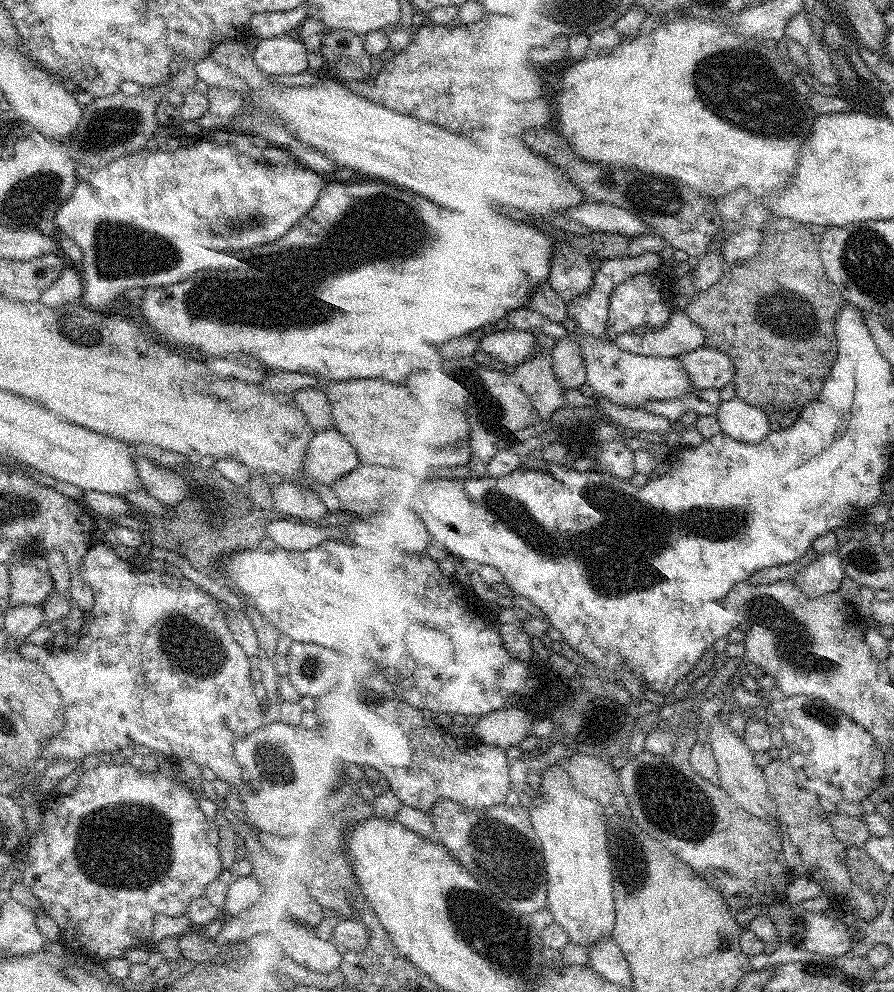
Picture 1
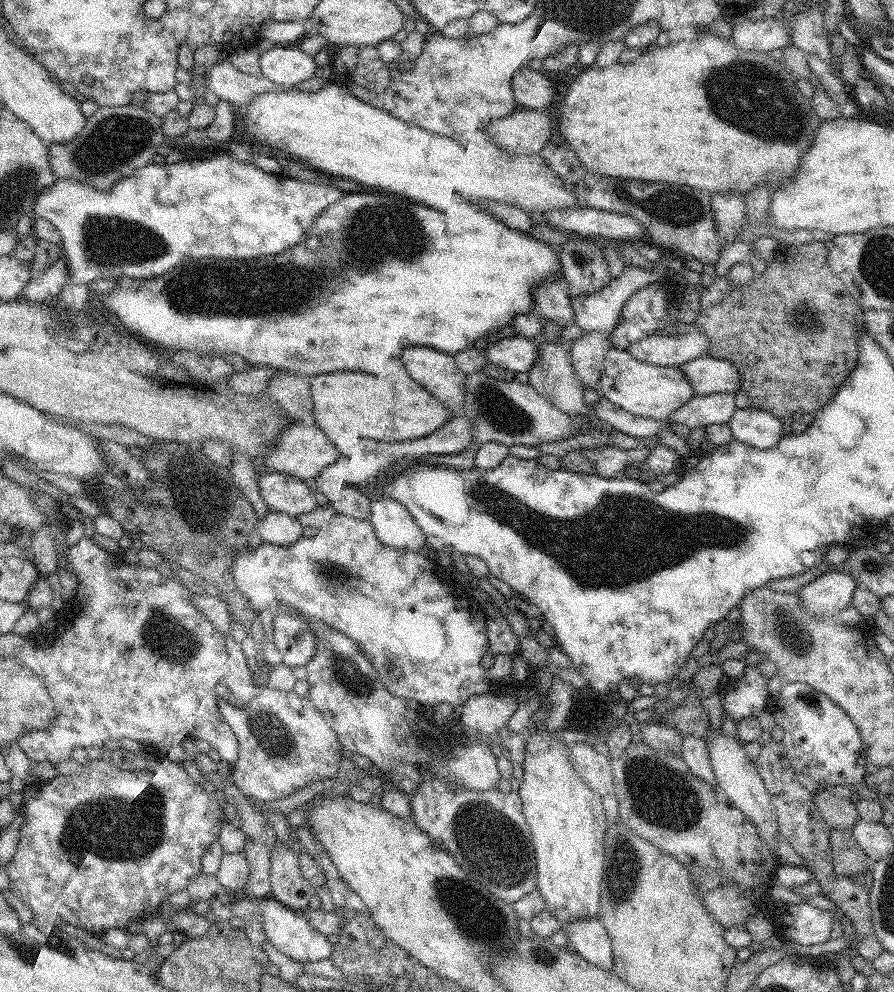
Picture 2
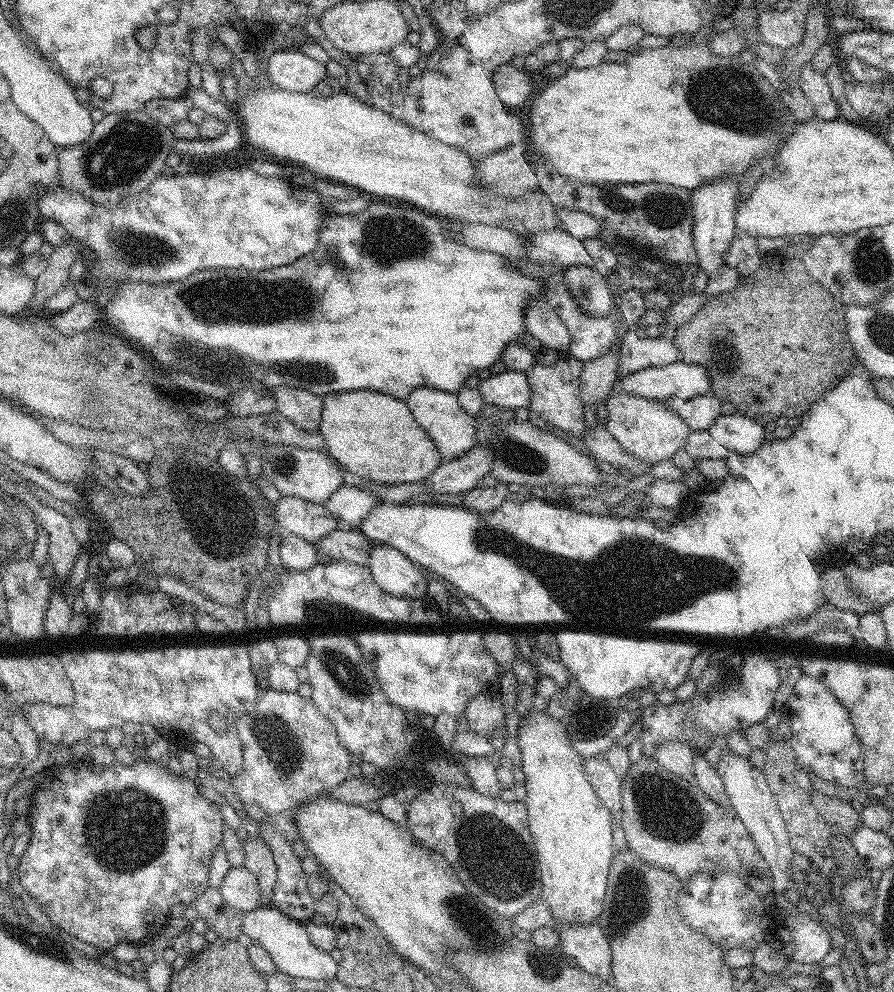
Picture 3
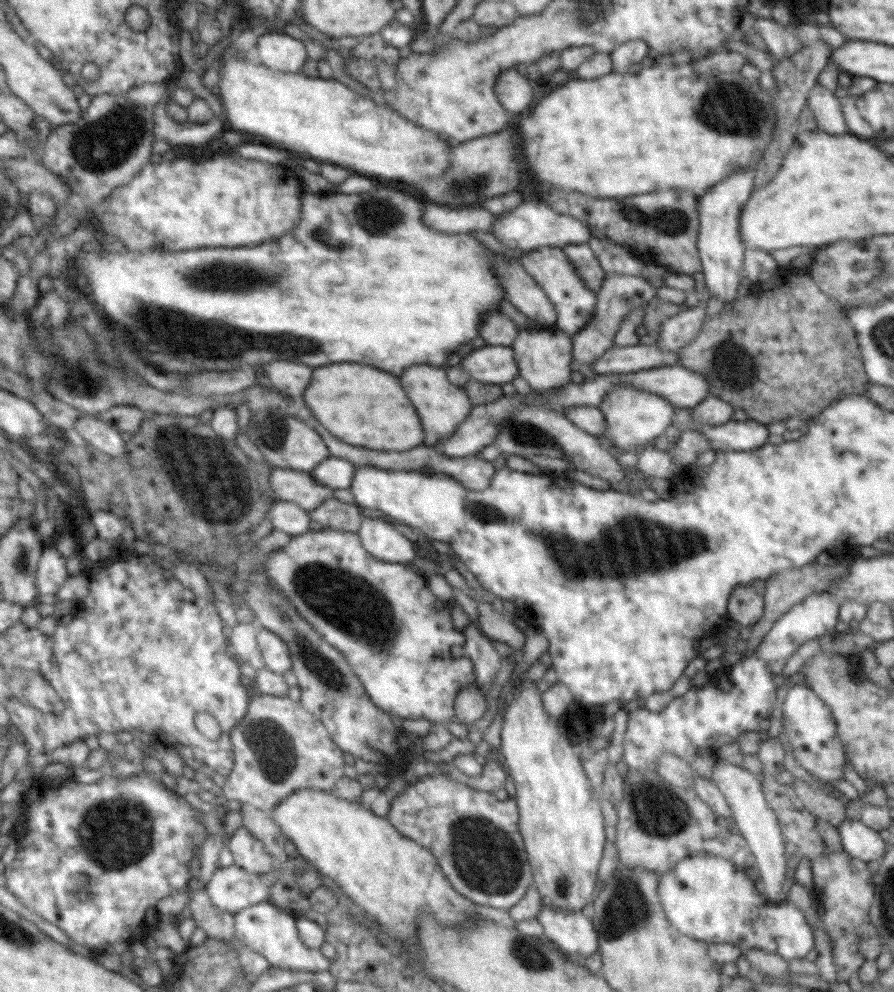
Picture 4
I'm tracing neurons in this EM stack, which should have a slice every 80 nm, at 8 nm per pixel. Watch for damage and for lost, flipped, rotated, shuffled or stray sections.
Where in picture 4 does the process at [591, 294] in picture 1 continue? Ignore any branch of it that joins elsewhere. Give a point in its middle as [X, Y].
[550, 268]

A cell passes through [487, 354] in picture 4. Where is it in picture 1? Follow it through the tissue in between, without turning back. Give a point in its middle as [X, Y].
[512, 348]

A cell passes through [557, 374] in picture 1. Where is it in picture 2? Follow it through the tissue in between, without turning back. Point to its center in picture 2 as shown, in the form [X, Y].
[588, 354]

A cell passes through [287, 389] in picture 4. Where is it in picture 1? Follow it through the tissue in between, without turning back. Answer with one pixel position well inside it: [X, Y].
[313, 401]

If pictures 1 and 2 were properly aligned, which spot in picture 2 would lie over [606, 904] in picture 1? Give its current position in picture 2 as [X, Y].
[595, 894]

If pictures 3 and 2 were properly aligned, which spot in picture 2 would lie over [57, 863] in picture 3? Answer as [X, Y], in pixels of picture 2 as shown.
[41, 873]

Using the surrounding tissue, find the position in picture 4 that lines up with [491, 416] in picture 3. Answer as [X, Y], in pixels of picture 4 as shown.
[482, 389]

